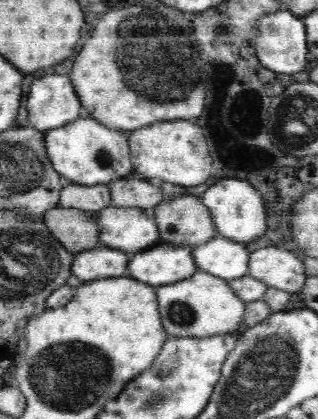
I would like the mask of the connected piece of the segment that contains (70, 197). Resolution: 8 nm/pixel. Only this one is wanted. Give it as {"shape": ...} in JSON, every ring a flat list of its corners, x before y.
{"shape":[[64,183,60,193,60,206,85,211,99,211,109,207,111,192,107,184,85,186,81,184]]}

